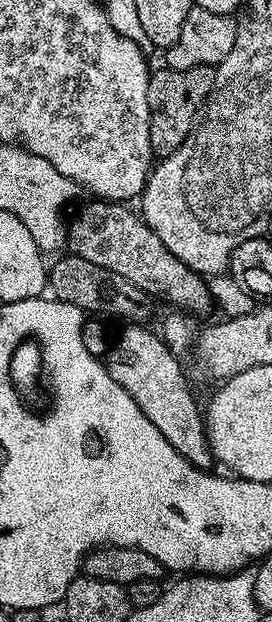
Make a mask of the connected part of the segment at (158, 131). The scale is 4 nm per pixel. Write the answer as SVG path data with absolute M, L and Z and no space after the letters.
M212 65L188 67L187 69L155 68L148 83L148 139L150 151L155 158L172 155L184 139L194 130L194 123L206 103L206 96L216 83L216 68Z

